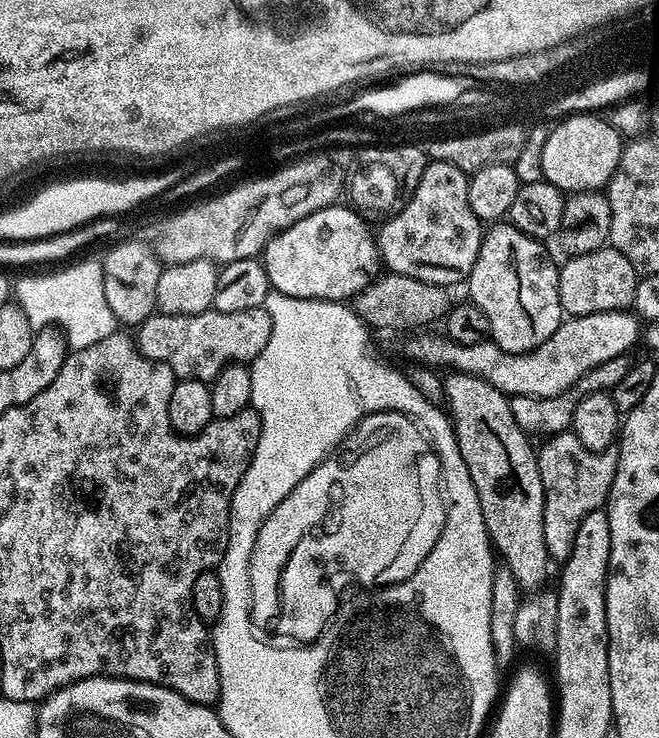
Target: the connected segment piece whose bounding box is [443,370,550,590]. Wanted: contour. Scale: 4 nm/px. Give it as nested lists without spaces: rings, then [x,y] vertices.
[[[455,370],[447,374],[443,377],[443,399],[448,402],[446,415],[456,435],[459,458],[470,470],[488,539],[493,549],[504,555],[503,563],[521,589],[539,589],[547,581],[544,579],[548,576],[550,557],[546,537],[542,535],[544,491],[536,461],[537,449],[528,433],[514,422],[509,397],[477,376]]]

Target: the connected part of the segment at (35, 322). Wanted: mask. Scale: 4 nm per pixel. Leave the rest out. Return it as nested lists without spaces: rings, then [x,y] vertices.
[[[99,259],[84,260],[81,264],[72,264],[69,268],[58,269],[57,272],[44,272],[41,276],[24,276],[20,281],[15,281],[14,300],[26,314],[33,329],[48,330],[55,326],[62,333],[67,347],[72,350],[94,346],[94,342],[102,342],[102,338],[110,338],[118,331],[114,310],[110,310],[110,302],[106,302],[104,270]]]

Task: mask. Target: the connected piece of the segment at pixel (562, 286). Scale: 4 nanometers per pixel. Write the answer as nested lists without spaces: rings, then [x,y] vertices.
[[[605,246],[581,256],[569,255],[565,264],[559,265],[558,298],[560,307],[569,317],[598,314],[599,312],[622,312],[632,308],[638,273],[635,266],[617,248]]]

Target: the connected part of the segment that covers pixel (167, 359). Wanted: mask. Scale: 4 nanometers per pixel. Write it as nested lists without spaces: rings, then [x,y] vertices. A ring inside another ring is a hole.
[[[262,306],[254,310],[239,311],[238,314],[226,314],[213,308],[196,315],[166,315],[158,312],[139,325],[137,332],[140,333],[135,333],[134,343],[148,360],[170,366],[173,373],[180,378],[212,380],[231,362],[244,364],[255,360],[269,341],[272,319]]]

